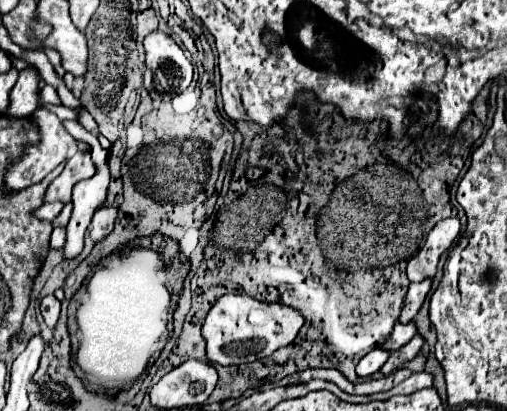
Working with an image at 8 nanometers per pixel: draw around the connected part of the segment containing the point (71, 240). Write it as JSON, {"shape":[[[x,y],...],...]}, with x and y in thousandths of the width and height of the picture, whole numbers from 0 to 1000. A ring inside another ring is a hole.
{"shape":[[[128,292],[124,294],[124,307],[152,343],[162,341],[162,326],[168,326],[164,343],[179,358],[179,387],[191,401],[191,421],[179,436],[172,436],[172,440],[156,440],[148,450],[148,460],[144,460],[144,523],[140,523],[136,543],[132,543],[132,582],[128,582],[128,596],[124,596],[124,625],[128,630],[148,630],[164,611],[164,591],[168,591],[164,577],[168,577],[168,562],[172,562],[172,552],[179,543],[183,518],[207,494],[207,474],[211,474],[211,455],[215,455],[215,406],[211,406],[211,367],[199,363],[199,353],[195,353],[187,328],[179,328],[152,292]]]}

